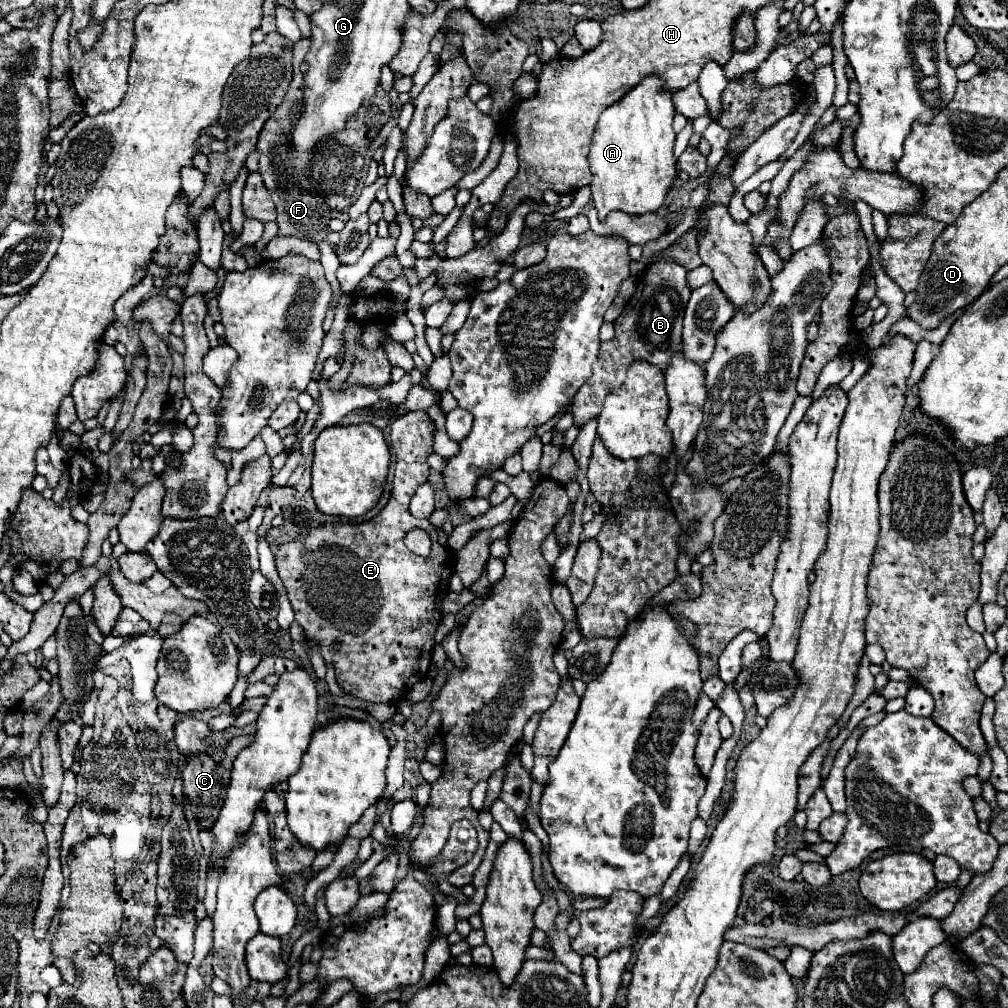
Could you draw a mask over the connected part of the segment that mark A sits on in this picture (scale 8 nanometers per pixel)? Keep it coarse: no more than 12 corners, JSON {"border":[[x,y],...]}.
{"border":[[658,76],[600,114],[598,218],[656,212],[678,174]]}

